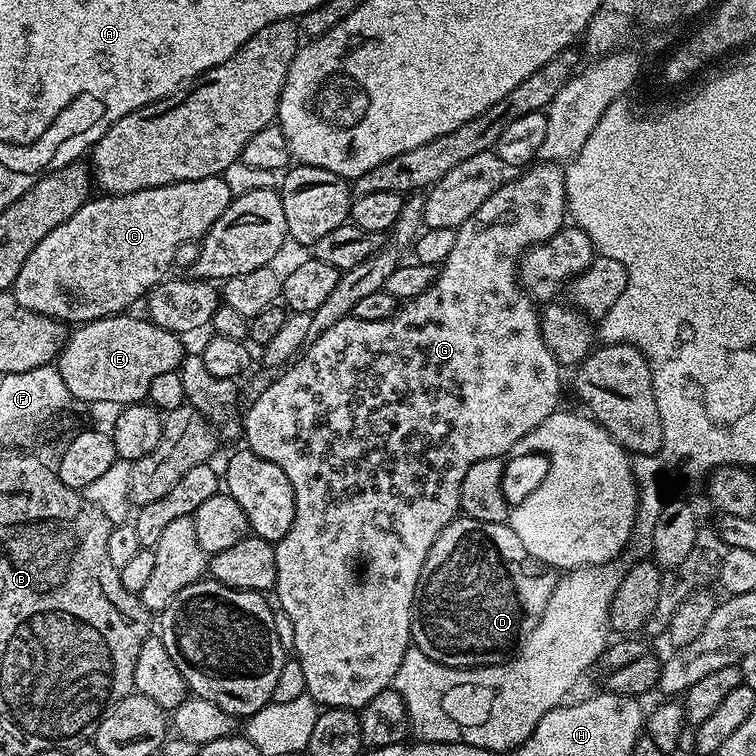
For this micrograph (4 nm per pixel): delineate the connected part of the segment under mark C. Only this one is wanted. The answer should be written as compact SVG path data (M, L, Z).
M223 175L154 186L150 190L121 196L100 194L89 198L77 212L66 218L66 222L62 222L62 226L54 226L54 230L34 246L30 258L22 262L22 270L18 270L18 278L12 283L12 297L26 306L26 310L63 320L72 326L127 313L135 300L143 301L148 291L169 275L168 268L173 267L172 259L178 246L182 246L182 242L203 240L210 226L214 226L232 205L233 199Z

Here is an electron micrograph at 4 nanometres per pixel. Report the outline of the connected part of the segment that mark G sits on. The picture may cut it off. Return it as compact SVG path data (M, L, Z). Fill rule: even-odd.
M533 162L519 174L513 175L516 176L513 180L512 177L505 179L500 188L494 190L494 194L490 194L490 198L486 198L486 202L482 202L482 206L478 206L478 210L474 210L474 214L470 214L470 218L466 218L466 222L462 222L459 228L456 229L454 246L450 249L450 254L445 258L443 264L439 265L435 280L426 290L422 290L422 294L418 294L412 300L403 301L390 318L382 318L378 322L366 322L365 320L359 320L357 316L353 315L347 316L345 320L334 322L334 326L330 326L330 330L326 330L322 335L315 337L287 365L286 370L281 371L277 375L281 376L273 384L268 384L261 390L260 397L249 406L248 413L245 416L243 413L242 436L243 439L248 439L245 440L246 447L254 454L258 454L258 458L266 458L266 462L274 462L274 466L282 466L282 470L286 473L286 478L290 478L290 486L294 486L294 502L296 503L294 526L290 526L290 530L286 530L286 538L277 540L274 544L276 549L276 587L274 589L274 596L280 599L278 607L286 610L290 623L294 625L294 656L295 659L300 661L302 675L306 678L306 693L316 701L317 705L324 708L351 708L359 710L368 705L370 698L374 698L374 694L382 694L382 690L392 687L392 679L398 674L398 666L402 666L402 658L406 654L408 647L412 644L412 603L416 597L418 578L422 574L422 566L426 562L426 554L430 554L430 546L434 546L438 534L442 534L442 530L446 530L446 526L450 526L450 522L457 519L460 512L462 478L466 478L466 470L470 470L470 466L474 466L474 462L482 462L482 458L503 457L505 454L511 453L512 447L522 437L530 434L542 422L546 422L546 418L550 418L550 414L561 407L560 372L562 372L562 366L554 358L554 354L550 354L546 342L542 342L540 314L532 297L527 296L523 288L520 287L518 269L520 257L528 249L532 248L535 244L546 242L559 228L565 227L566 209L568 206L566 182L564 181L565 175L565 169L559 163Z

